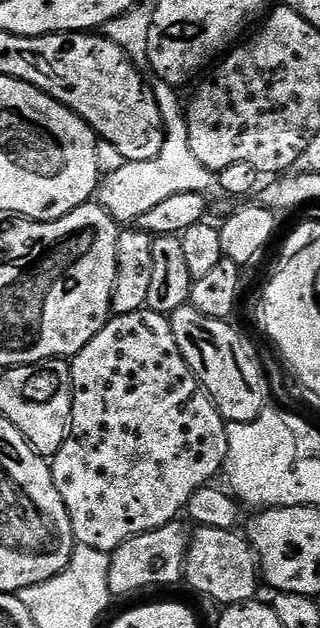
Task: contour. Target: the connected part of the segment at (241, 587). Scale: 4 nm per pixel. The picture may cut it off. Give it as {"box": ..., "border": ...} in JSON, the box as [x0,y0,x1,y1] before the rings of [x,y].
{"box":[183,526,263,607],"border":[[[197,526],[189,540],[189,551],[185,553],[183,582],[195,593],[226,607],[254,601],[258,597],[257,585],[260,587],[263,579],[257,554],[244,533]]]}

